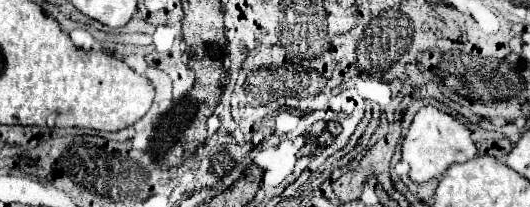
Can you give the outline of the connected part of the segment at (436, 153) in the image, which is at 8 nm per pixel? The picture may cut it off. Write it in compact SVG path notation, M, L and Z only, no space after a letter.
M425 106L415 114L413 124L403 140L403 160L411 166L409 176L413 182L427 182L433 178L441 178L451 164L467 162L475 154L477 148L475 142L471 140L471 130L451 114L437 110L435 106Z

